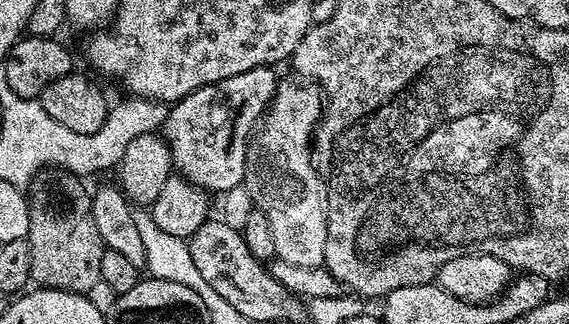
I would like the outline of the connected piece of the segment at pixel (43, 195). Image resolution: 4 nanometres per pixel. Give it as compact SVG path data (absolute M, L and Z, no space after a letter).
M67 172L49 174L52 174L49 178L41 177L31 187L28 200L31 281L46 290L65 290L86 296L94 284L101 282L102 256L106 249L94 224L92 196L89 187L84 187L77 175Z

